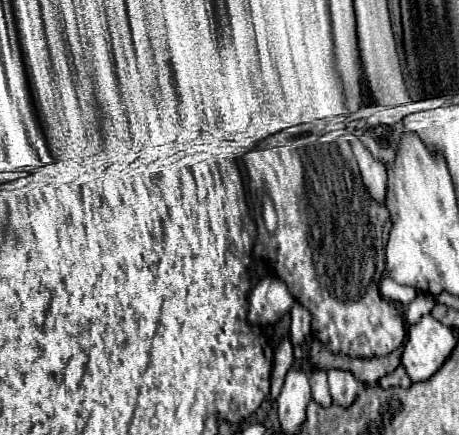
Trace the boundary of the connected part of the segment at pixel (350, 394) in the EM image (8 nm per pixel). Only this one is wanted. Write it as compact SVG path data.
M330 368L328 370L328 384L330 384L330 394L336 404L348 408L356 400L358 380L354 378L352 372Z

